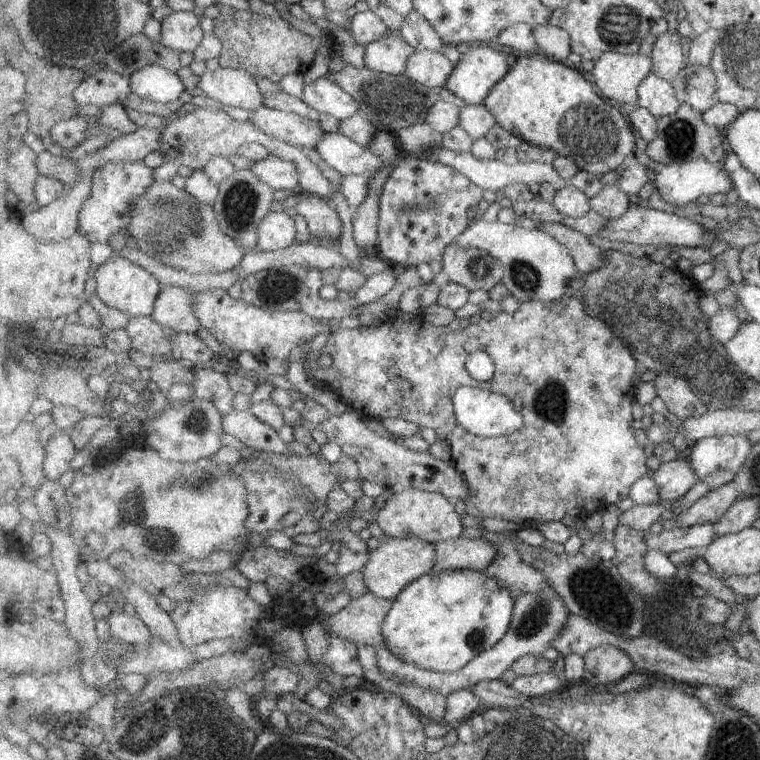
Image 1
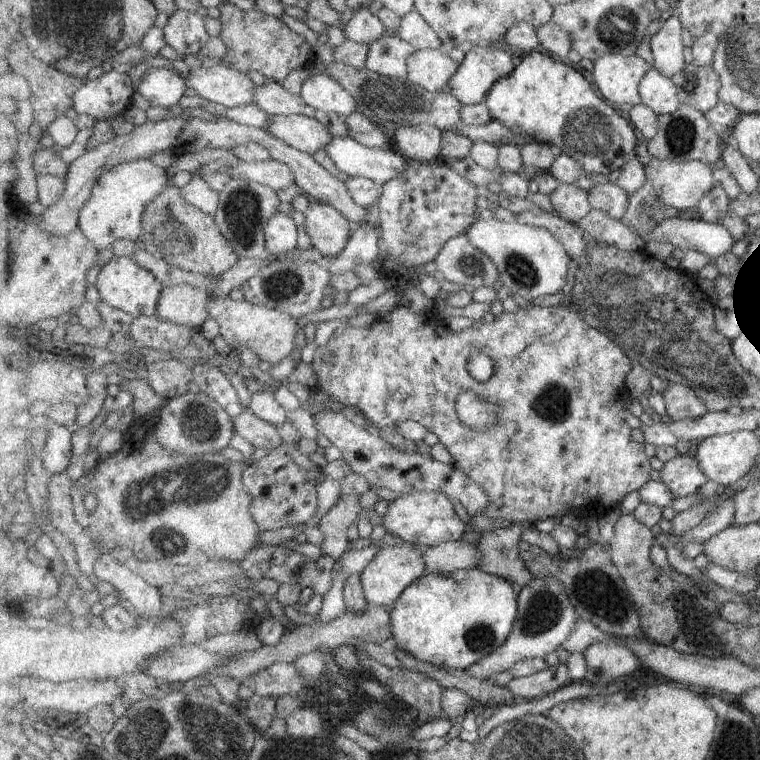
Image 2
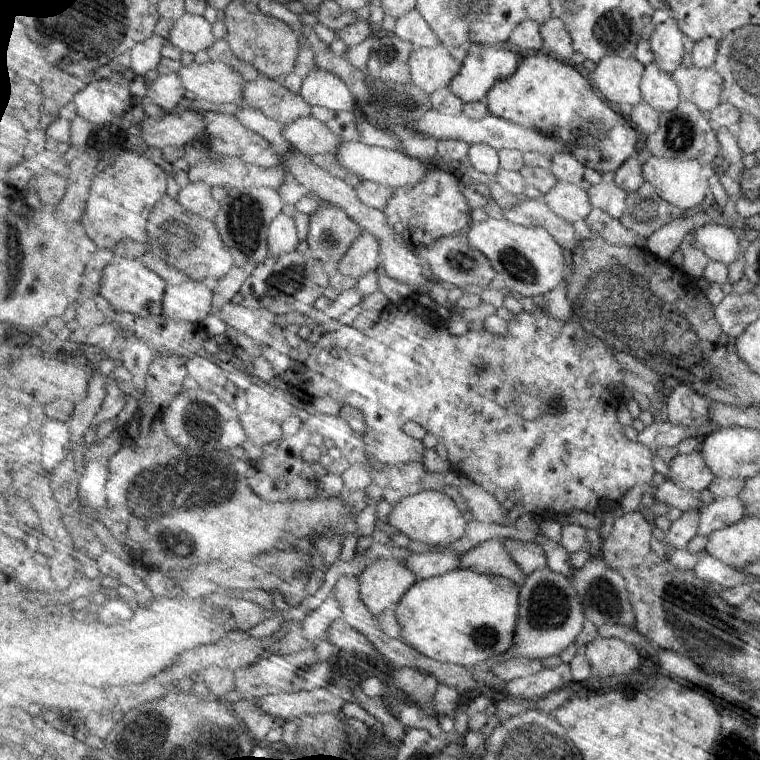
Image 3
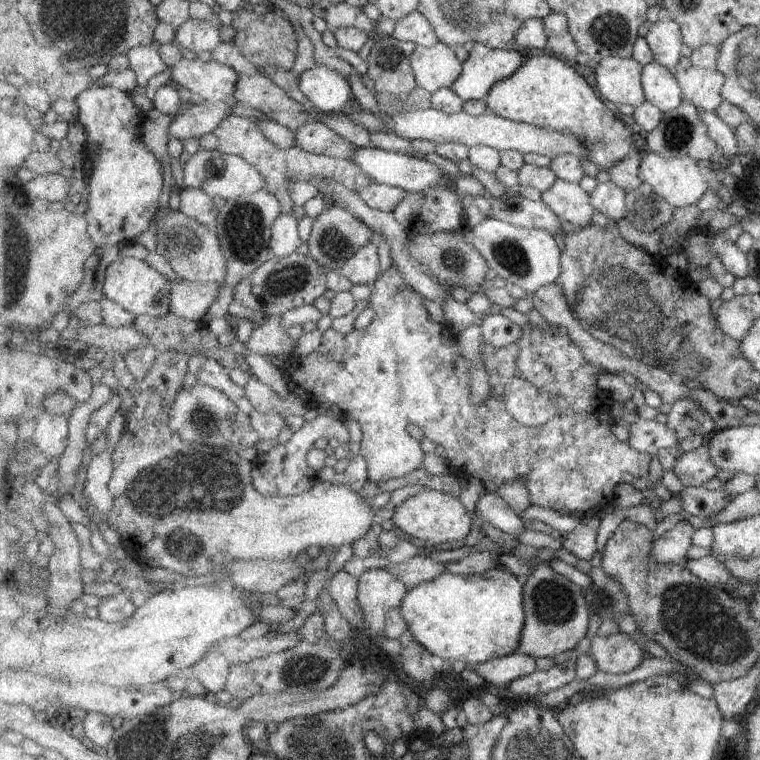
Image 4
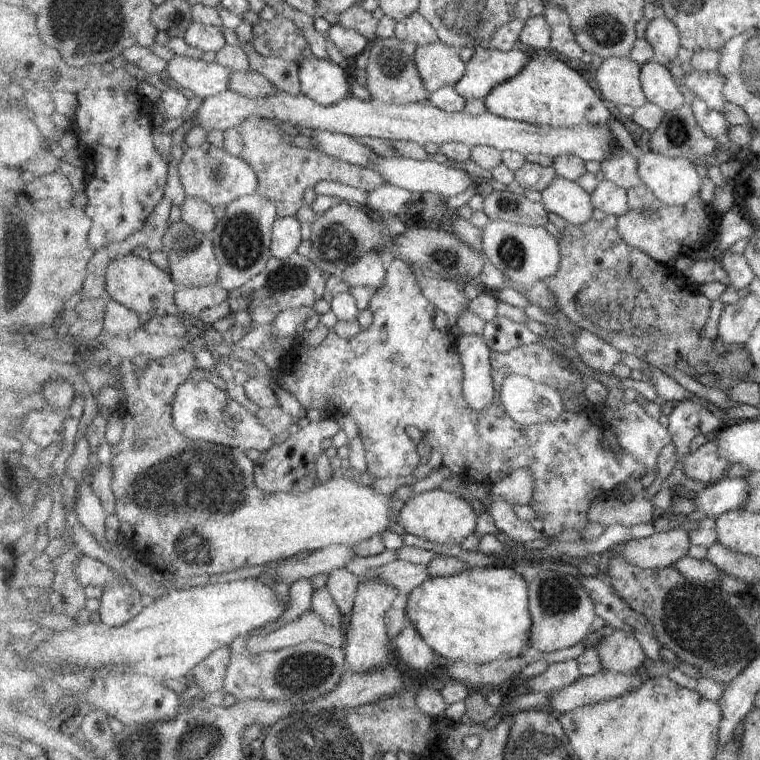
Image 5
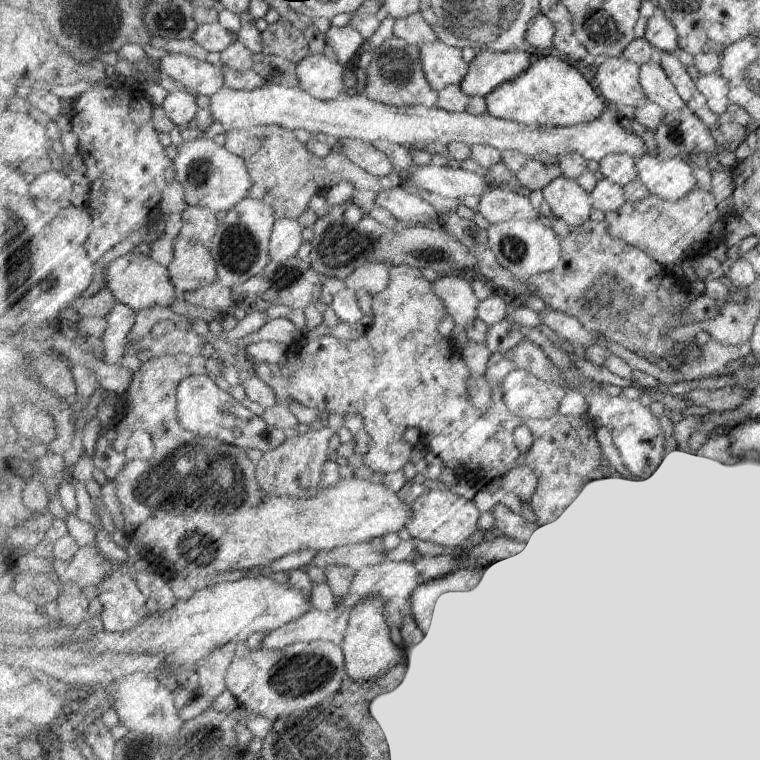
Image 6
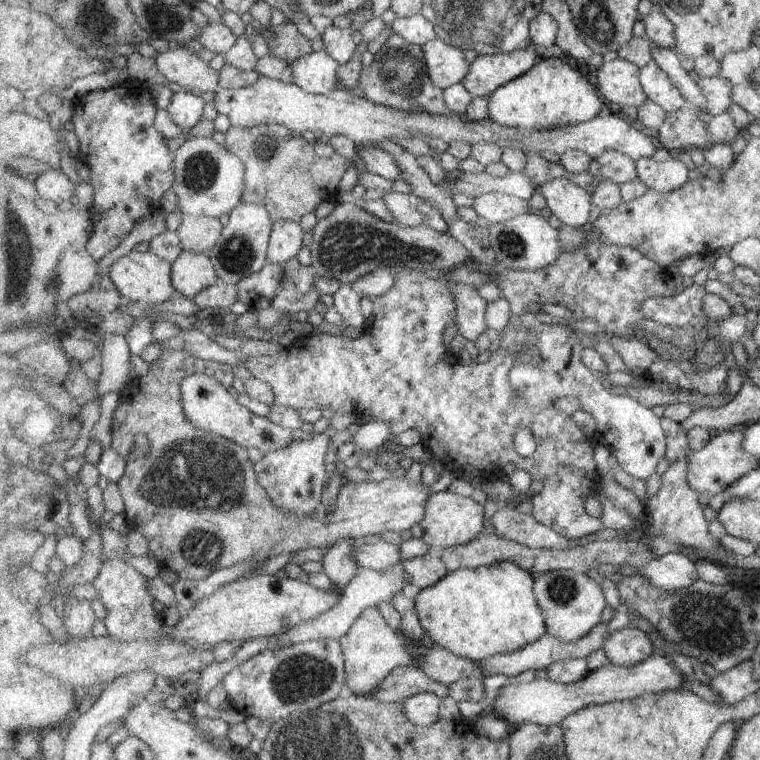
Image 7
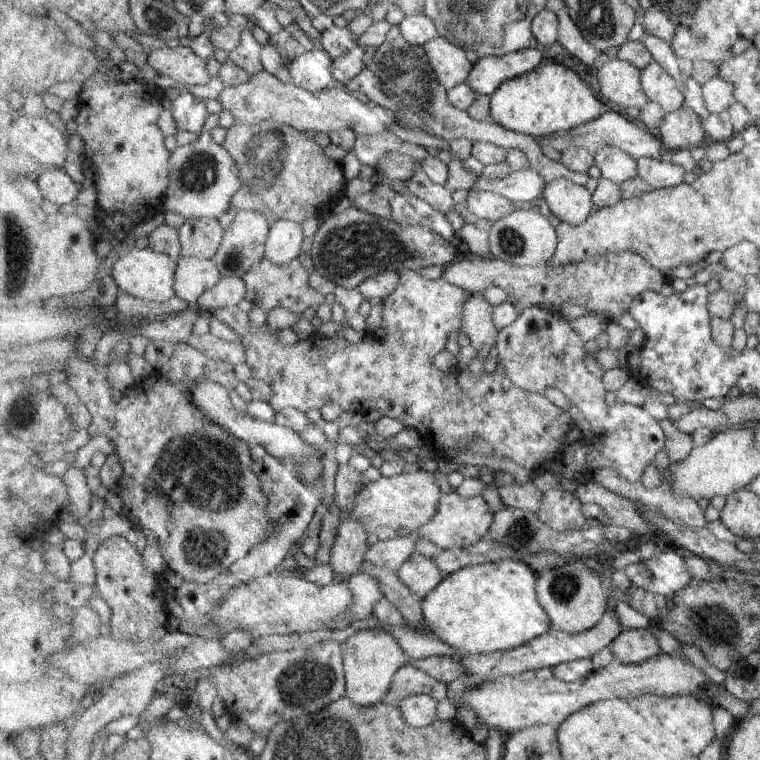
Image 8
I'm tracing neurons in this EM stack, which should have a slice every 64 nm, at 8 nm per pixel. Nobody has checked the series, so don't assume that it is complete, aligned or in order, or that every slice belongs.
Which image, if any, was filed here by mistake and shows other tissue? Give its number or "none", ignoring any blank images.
none

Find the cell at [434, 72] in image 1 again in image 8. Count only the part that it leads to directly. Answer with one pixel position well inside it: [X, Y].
[449, 61]

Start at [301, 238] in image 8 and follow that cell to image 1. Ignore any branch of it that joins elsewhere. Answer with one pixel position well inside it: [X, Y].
[278, 231]

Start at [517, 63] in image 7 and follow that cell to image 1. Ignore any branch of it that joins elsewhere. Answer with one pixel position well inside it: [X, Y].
[479, 70]

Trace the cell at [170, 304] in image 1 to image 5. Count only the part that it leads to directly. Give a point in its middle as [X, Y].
[190, 300]

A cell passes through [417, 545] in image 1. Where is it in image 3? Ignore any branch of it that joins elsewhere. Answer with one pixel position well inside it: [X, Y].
[386, 582]

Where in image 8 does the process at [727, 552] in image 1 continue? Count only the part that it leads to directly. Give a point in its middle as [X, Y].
[752, 515]

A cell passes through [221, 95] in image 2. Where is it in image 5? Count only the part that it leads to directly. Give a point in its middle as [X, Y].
[205, 80]

